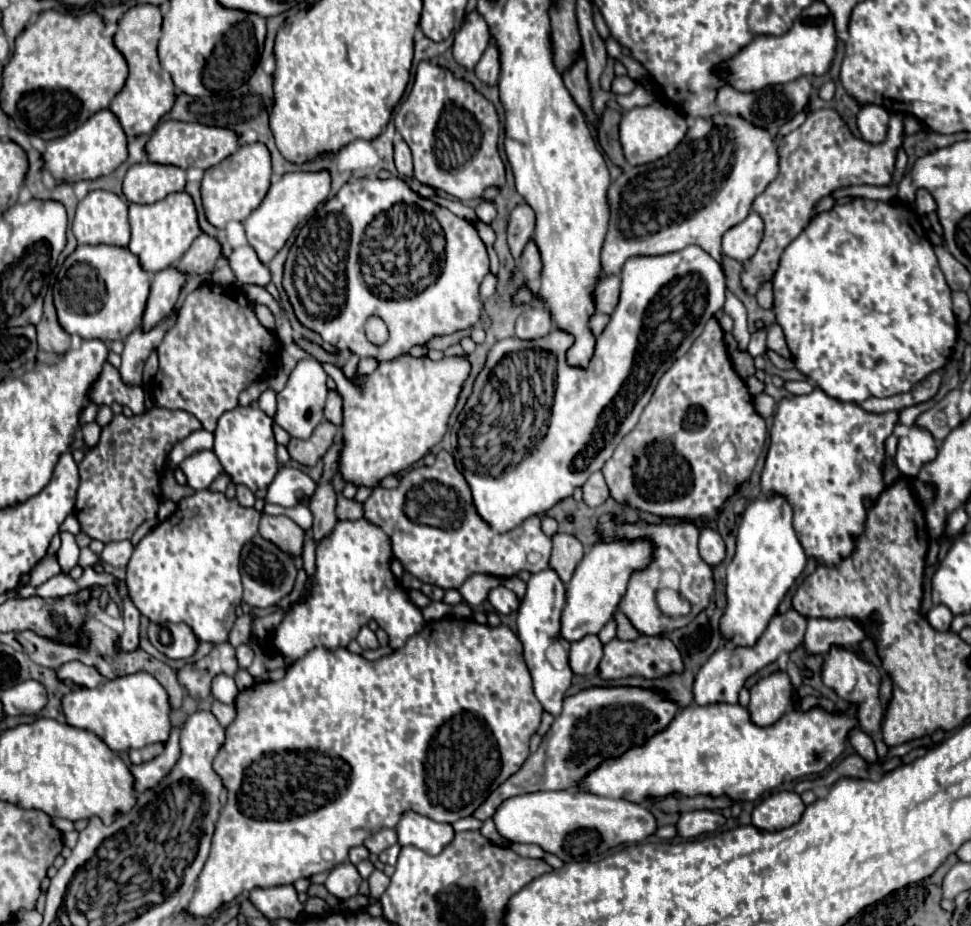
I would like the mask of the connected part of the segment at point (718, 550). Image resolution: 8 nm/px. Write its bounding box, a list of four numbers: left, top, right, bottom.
[700,529,726,565]

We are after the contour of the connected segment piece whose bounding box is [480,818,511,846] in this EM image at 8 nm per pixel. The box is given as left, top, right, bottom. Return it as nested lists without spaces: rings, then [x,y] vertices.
[[[492,818],[487,819],[483,822],[483,825],[480,829],[481,834],[489,839],[491,842],[500,845],[500,846],[510,846],[510,842],[503,838],[494,825],[494,821]]]

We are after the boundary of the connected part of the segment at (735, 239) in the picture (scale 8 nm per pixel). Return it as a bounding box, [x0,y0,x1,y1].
[722,211,764,263]

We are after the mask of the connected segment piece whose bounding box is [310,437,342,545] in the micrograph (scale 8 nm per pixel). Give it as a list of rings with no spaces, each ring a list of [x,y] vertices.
[[[338,437],[336,443],[328,449],[324,455],[324,475],[318,483],[316,493],[312,495],[310,509],[314,513],[314,525],[312,525],[312,539],[318,545],[324,537],[328,537],[336,525],[336,495],[330,487],[330,479],[336,475],[334,473],[334,457],[338,457],[338,445],[342,445],[342,439]]]

